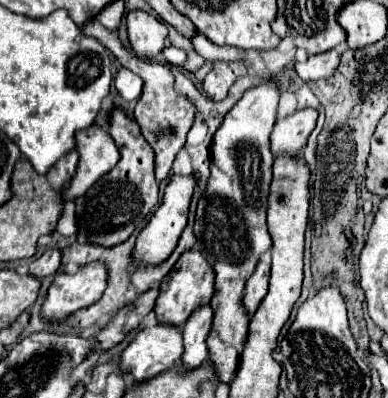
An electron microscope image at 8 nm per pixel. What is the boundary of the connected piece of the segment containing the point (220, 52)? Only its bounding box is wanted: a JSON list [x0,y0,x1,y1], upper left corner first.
[191,32,243,62]

